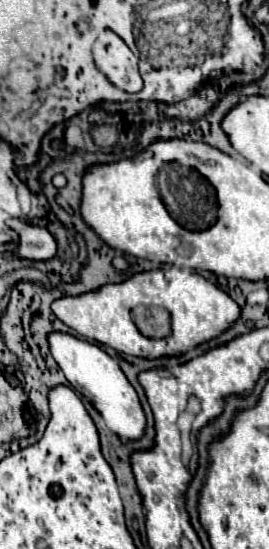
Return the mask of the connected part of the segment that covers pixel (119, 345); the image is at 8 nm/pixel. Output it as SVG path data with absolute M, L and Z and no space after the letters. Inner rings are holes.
M168 266L168 270L164 268L156 268L156 270L148 270L148 272L138 272L130 278L126 278L124 282L118 284L104 284L96 290L78 294L78 296L62 296L58 300L52 302L52 312L72 330L76 330L80 336L84 338L92 338L100 344L108 344L110 348L114 348L116 352L124 352L124 354L132 354L132 356L142 356L142 358L160 358L160 356L178 356L184 354L186 350L192 350L194 346L216 338L218 334L222 334L234 320L238 320L240 316L240 308L238 304L220 288L216 288L212 282L208 282L206 278L202 278L196 272L184 272L182 268L176 266ZM136 304L144 304L144 306L164 306L166 310L170 310L170 318L172 318L172 332L168 338L146 338L138 332L138 328L134 326L134 322L130 320L130 308L134 308Z

